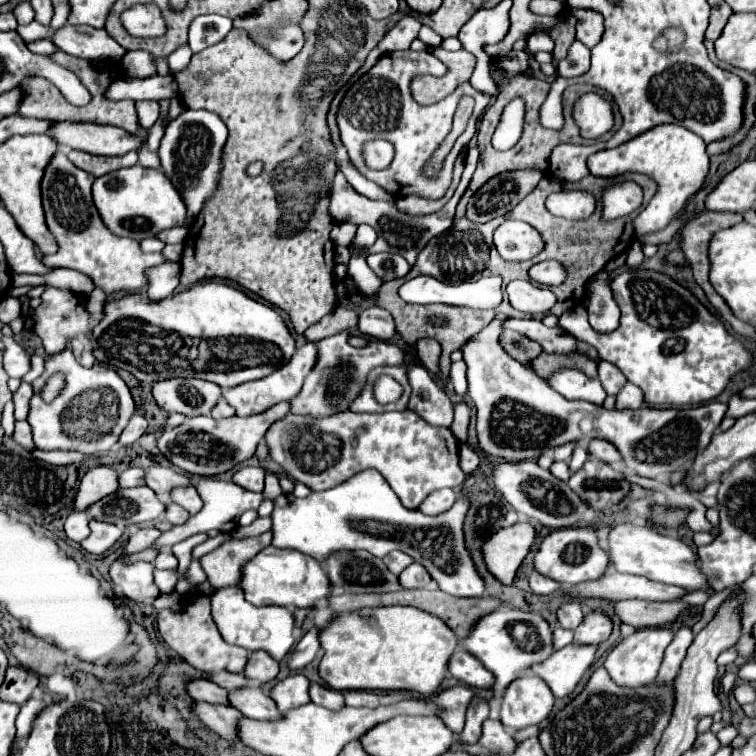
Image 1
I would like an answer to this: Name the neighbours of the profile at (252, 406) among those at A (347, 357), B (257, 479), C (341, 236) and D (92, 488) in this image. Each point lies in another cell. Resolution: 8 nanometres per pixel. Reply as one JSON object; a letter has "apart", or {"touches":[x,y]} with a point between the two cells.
{"A":{"touches":[310,373]},"B":"apart","C":"apart","D":"apart"}

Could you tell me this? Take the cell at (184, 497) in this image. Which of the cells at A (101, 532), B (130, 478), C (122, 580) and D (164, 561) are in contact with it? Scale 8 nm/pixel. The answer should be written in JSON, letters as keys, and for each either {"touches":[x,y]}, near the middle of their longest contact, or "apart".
{"A":"apart","B":"apart","C":"apart","D":"apart"}

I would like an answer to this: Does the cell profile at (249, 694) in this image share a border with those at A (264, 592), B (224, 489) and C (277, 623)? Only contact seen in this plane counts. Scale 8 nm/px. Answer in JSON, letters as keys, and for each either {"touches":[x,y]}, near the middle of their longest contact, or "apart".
{"A":"apart","B":"apart","C":"apart"}

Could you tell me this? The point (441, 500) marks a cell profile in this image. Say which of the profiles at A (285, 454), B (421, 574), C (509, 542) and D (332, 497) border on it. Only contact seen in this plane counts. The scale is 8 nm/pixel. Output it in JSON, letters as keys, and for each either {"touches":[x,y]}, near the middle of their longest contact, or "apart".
{"A":{"touches":[436,491]},"B":"apart","C":"apart","D":{"touches":[439,514]}}

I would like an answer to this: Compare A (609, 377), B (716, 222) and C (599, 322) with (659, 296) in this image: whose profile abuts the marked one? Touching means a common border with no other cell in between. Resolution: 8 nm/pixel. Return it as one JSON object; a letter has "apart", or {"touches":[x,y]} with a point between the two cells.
{"A":{"touches":[616,366]},"B":{"touches":[721,320]},"C":{"touches":[619,318]}}

